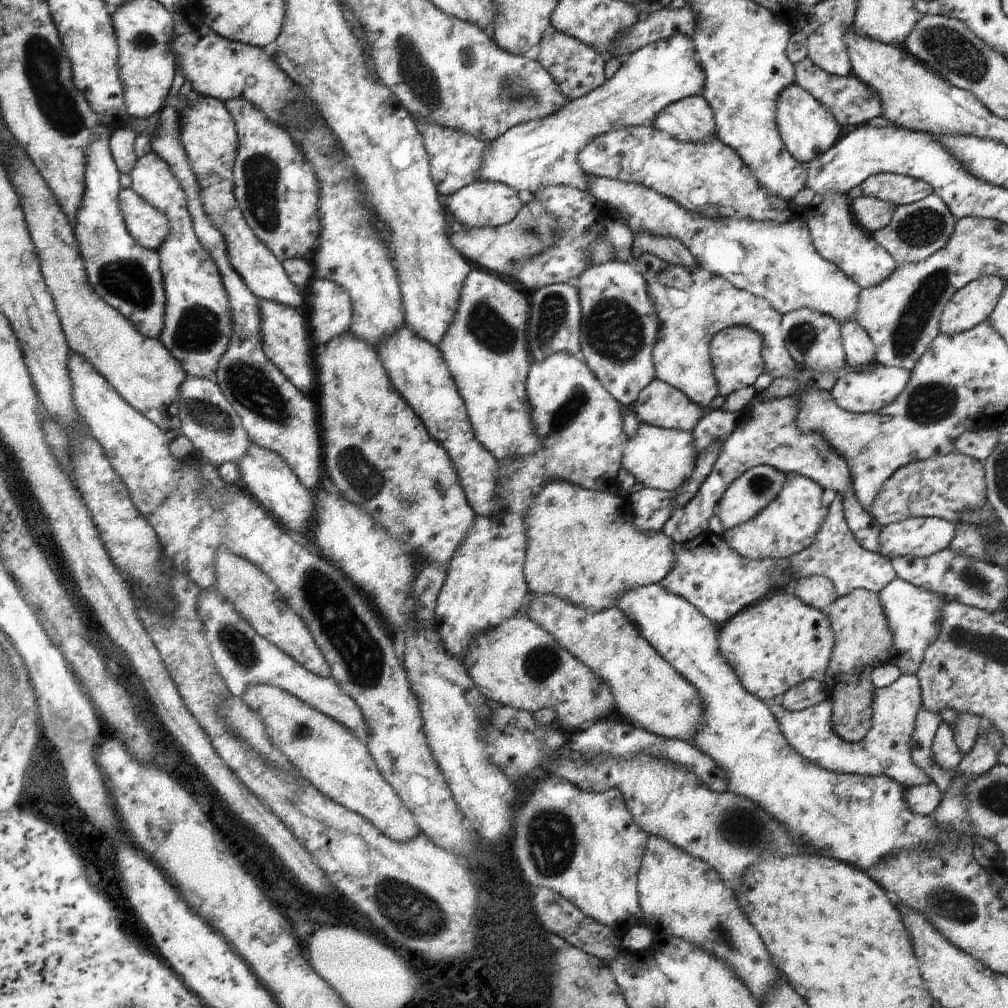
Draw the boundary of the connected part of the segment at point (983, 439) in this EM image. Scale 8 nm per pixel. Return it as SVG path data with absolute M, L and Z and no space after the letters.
M982 427L976 430L963 432L953 440L955 453L965 454L982 462L995 449L995 444L1000 440L996 428Z

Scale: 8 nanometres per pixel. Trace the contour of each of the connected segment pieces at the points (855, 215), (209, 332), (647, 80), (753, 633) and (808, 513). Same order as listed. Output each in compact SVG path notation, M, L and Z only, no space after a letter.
M869 196L855 197L849 202L849 212L851 218L859 224L859 226L873 232L883 228L891 218L891 212L896 206L883 202L879 198L869 198Z
M149 151L136 158L128 175L130 189L162 212L168 222L167 236L155 250L165 297L163 324L157 340L179 362L186 375L213 381L216 366L232 334L229 301L221 277L208 252L192 231L185 193L163 160Z
M682 34L646 44L621 59L620 67L601 86L576 99L569 99L553 114L527 121L505 130L501 136L487 142L487 148L481 156L481 164L477 170L477 182L498 182L506 184L518 193L527 191L529 194L539 192L545 186L571 186L577 190L589 193L589 175L581 172L577 164L577 152L591 142L595 136L627 128L627 126L652 126L654 118L669 103L682 98L701 94L703 84L702 70L694 54L694 44L691 37Z
M778 589L754 605L745 607L718 630L719 654L731 667L741 686L749 694L764 702L769 699L772 700L777 694L781 696L792 686L809 679L820 683L829 682L824 672L833 645L834 638L826 615L820 610L801 602L801 599L792 595L788 589Z
M787 473L779 492L751 520L724 529L722 539L739 556L759 560L762 558L782 559L807 548L815 538L827 507L821 506L822 488L804 476Z

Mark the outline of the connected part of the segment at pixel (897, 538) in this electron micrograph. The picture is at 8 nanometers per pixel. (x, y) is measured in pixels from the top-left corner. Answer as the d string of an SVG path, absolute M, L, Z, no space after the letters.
M937 517L902 519L881 527L878 553L886 559L923 558L947 548L956 530L956 524Z

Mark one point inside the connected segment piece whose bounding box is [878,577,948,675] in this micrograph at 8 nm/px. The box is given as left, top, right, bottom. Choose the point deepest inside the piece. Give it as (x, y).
(912, 614)

